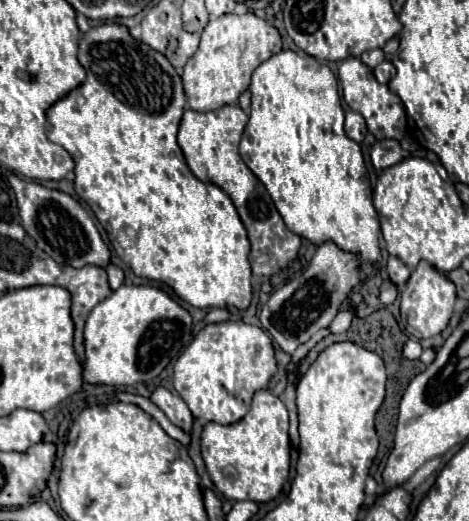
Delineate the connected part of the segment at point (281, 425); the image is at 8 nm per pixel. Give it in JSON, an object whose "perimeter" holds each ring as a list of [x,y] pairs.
{"perimeter":[[[262,389],[254,395],[252,409],[238,423],[206,423],[200,447],[208,475],[224,497],[232,501],[250,499],[254,503],[270,501],[280,493],[290,471],[288,411],[276,395]]]}

